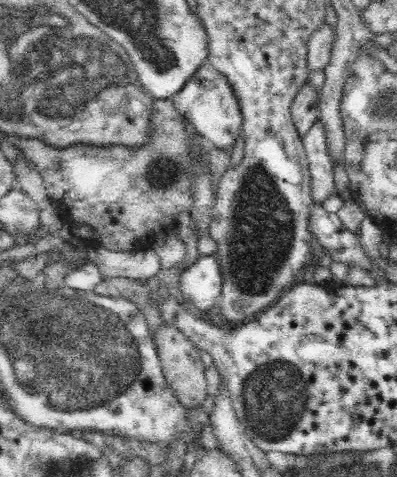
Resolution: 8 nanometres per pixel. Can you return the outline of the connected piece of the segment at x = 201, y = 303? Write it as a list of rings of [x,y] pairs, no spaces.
[[[214,254],[199,256],[192,266],[182,271],[179,284],[180,292],[196,306],[199,313],[212,309],[219,304],[223,287],[217,257]]]

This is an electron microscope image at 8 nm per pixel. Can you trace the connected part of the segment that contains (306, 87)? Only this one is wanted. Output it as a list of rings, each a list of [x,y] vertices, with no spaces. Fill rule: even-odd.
[[[306,82],[294,97],[291,106],[291,118],[295,122],[296,132],[302,138],[316,121],[319,121],[319,94]]]

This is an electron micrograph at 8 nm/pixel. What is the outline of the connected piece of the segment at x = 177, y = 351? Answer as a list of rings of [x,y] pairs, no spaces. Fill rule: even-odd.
[[[164,321],[161,322],[158,333],[153,335],[153,340],[166,383],[173,390],[177,401],[186,408],[202,407],[202,402],[206,400],[207,396],[208,378],[198,347],[188,341],[180,330],[173,325],[166,325]]]

